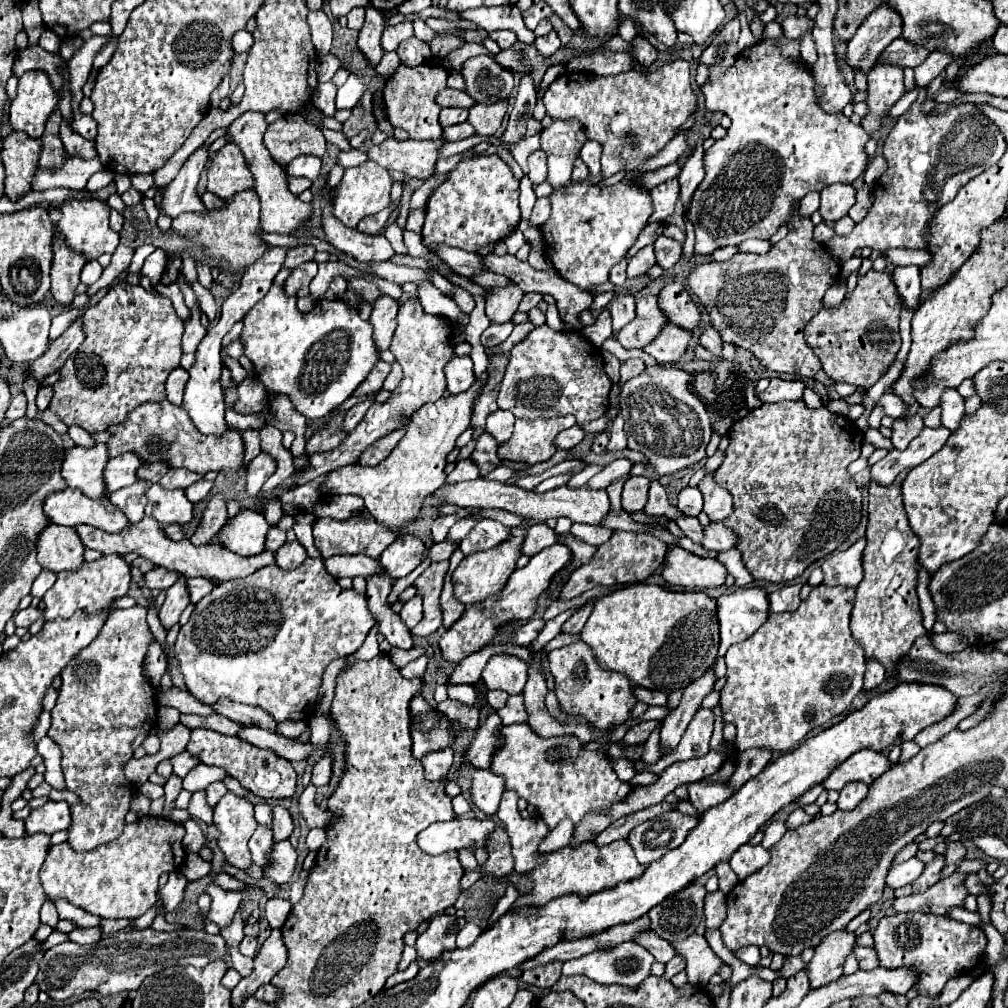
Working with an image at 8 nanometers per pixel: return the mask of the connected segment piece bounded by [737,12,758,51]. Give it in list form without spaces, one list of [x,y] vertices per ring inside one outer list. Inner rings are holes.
[[[738,12],[738,18],[740,18],[741,31],[737,45],[739,49],[743,51],[755,45],[758,42],[758,39],[751,33],[746,16],[744,16],[744,12]]]

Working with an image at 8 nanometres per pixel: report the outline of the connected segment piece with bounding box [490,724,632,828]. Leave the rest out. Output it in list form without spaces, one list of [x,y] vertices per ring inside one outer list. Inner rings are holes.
[[[502,724],[498,734],[502,744],[492,756],[490,772],[502,776],[508,788],[514,788],[520,798],[532,804],[548,828],[554,828],[562,818],[578,824],[586,812],[608,808],[624,800],[632,790],[628,782],[618,780],[602,752],[584,750],[576,736],[540,738],[526,724]]]

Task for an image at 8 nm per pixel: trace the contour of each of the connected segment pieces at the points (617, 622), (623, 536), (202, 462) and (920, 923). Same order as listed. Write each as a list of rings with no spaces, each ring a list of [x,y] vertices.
[[[634,584],[598,598],[580,638],[592,648],[600,668],[626,674],[634,682],[632,686],[670,694],[700,678],[716,658],[720,642],[716,602],[702,592],[672,592],[656,584]]]
[[[614,530],[614,536],[610,536],[606,544],[598,546],[592,560],[588,564],[582,564],[568,576],[568,580],[562,584],[558,592],[558,600],[572,600],[596,586],[614,586],[614,584],[646,580],[656,570],[656,566],[662,563],[666,550],[668,546],[648,532]]]
[[[166,398],[160,402],[146,402],[134,408],[130,416],[122,424],[114,424],[114,428],[108,428],[110,438],[106,442],[110,458],[134,452],[144,464],[152,464],[158,460],[166,460],[170,468],[188,468],[190,472],[206,474],[210,470],[224,472],[230,482],[238,482],[238,478],[244,474],[244,442],[238,430],[226,430],[222,436],[206,436],[200,434],[186,410],[180,406],[174,406]]]
[[[924,912],[884,916],[874,930],[874,948],[880,964],[884,968],[916,968],[920,972],[916,990],[926,996],[938,996],[950,978],[968,974],[980,962],[986,942],[984,932],[976,926]]]

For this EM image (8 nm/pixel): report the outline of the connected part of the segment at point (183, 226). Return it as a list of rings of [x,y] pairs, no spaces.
[[[246,190],[236,194],[232,200],[226,200],[226,208],[206,212],[206,214],[180,214],[172,220],[172,228],[194,242],[206,246],[206,256],[226,260],[234,272],[246,270],[254,260],[258,260],[266,252],[266,244],[262,242],[260,234],[260,200],[254,190]]]

